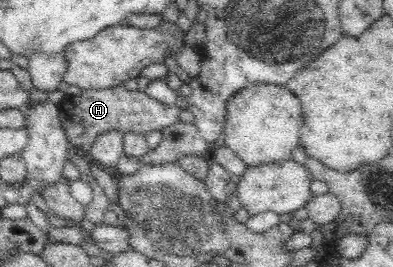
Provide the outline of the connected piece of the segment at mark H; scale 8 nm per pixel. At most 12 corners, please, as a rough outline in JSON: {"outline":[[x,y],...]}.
{"outline":[[123,84],[81,89],[57,106],[71,149],[85,157],[100,133],[145,136],[179,122]]}

